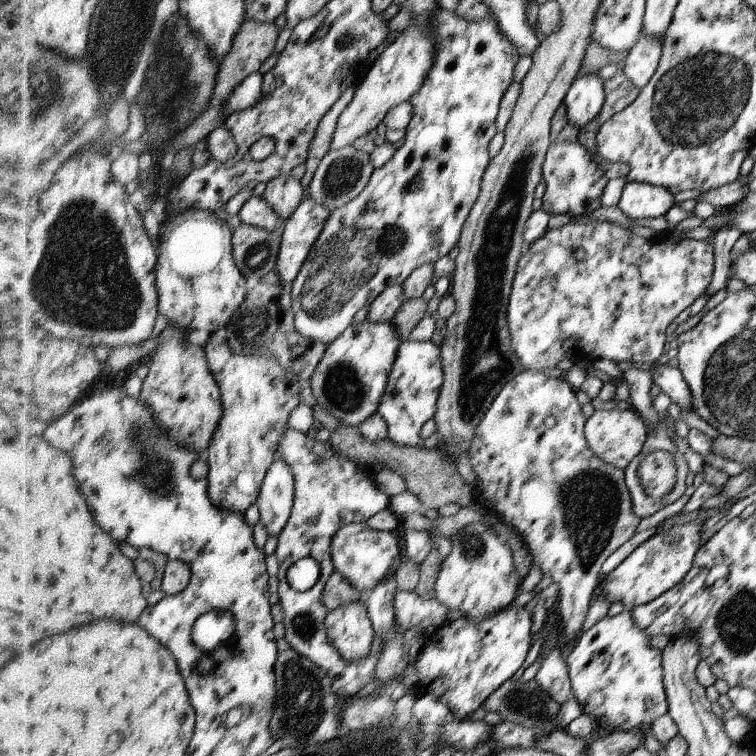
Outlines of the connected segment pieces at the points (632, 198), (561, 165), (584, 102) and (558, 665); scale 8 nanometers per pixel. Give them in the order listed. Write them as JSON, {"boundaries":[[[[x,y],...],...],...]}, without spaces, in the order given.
{"boundaries":[[[[631,181],[623,188],[618,206],[634,219],[666,216],[674,204],[674,194],[662,185]]],[[[575,141],[553,142],[548,151],[547,162],[543,164],[544,184],[546,184],[543,195],[543,209],[548,214],[574,216],[580,218],[581,215],[587,216],[598,210],[603,205],[604,190],[608,179],[600,169],[598,161],[594,160],[593,152]]],[[[598,72],[576,79],[574,86],[567,92],[566,99],[564,99],[567,122],[574,124],[579,130],[583,129],[599,116],[604,102],[606,102],[606,85],[598,77]]],[[[558,646],[550,649],[535,679],[538,686],[542,687],[560,706],[570,700],[572,692],[569,670]]]]}

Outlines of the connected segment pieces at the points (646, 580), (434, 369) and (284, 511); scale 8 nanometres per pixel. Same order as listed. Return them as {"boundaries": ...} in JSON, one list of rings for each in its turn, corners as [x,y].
{"boundaries":[[[[698,520],[682,526],[674,526],[649,538],[603,578],[598,586],[600,596],[604,596],[610,604],[622,602],[624,608],[630,610],[651,603],[652,600],[675,587],[692,568],[694,554],[701,547],[700,529],[704,523]]],[[[413,341],[399,344],[398,354],[391,368],[387,390],[379,402],[379,413],[387,424],[387,437],[400,446],[420,446],[420,428],[435,418],[443,386],[444,368],[442,348],[432,341]]],[[[276,460],[257,502],[261,523],[266,526],[269,538],[284,532],[294,510],[294,500],[295,477],[291,468],[283,460]]]]}

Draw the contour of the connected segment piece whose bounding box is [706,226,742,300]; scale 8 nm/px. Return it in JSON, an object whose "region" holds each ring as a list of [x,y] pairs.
{"region":[[[724,227],[714,234],[714,258],[716,258],[716,272],[706,290],[708,300],[712,298],[729,280],[731,265],[731,250],[742,232],[731,227]]]}

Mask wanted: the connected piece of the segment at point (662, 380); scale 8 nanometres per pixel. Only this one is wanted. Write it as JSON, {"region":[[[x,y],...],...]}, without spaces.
{"region":[[[667,363],[653,368],[651,371],[653,383],[660,388],[661,392],[668,394],[671,402],[678,404],[682,409],[693,409],[691,389],[684,380],[680,369],[670,367]]]}

